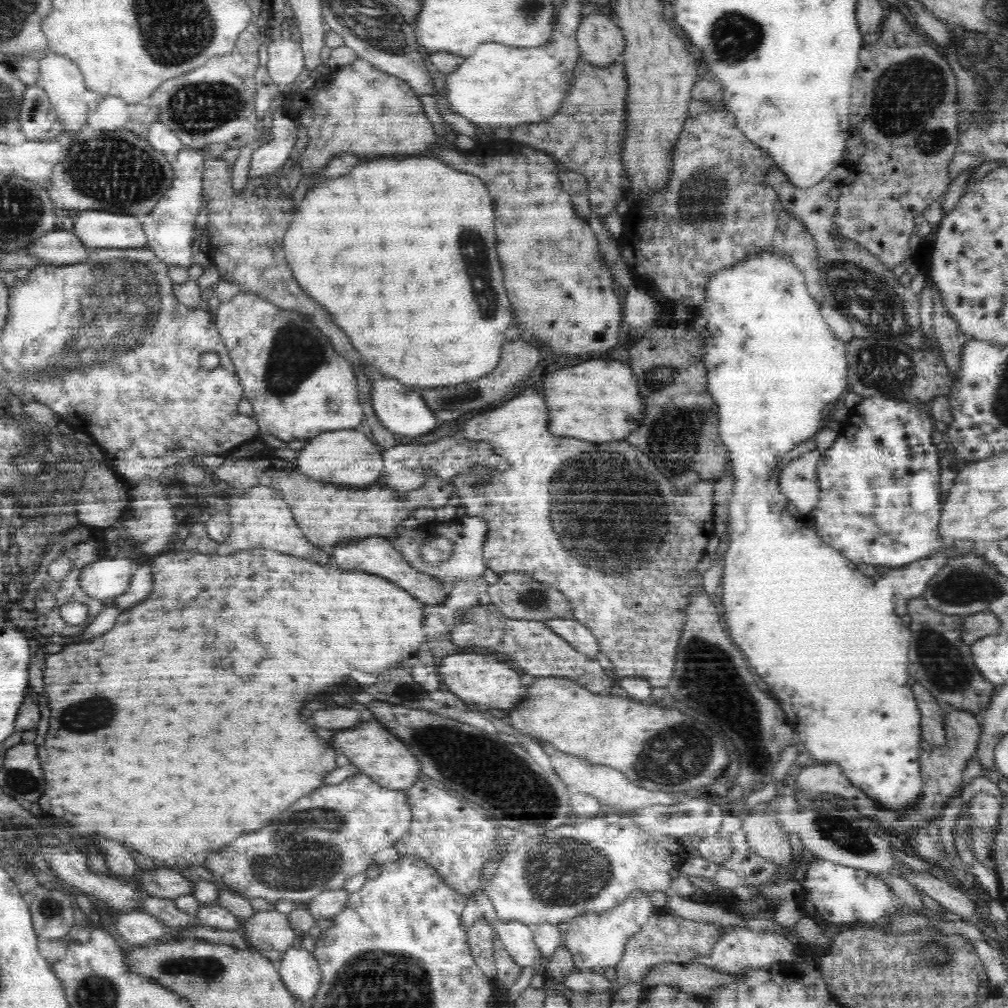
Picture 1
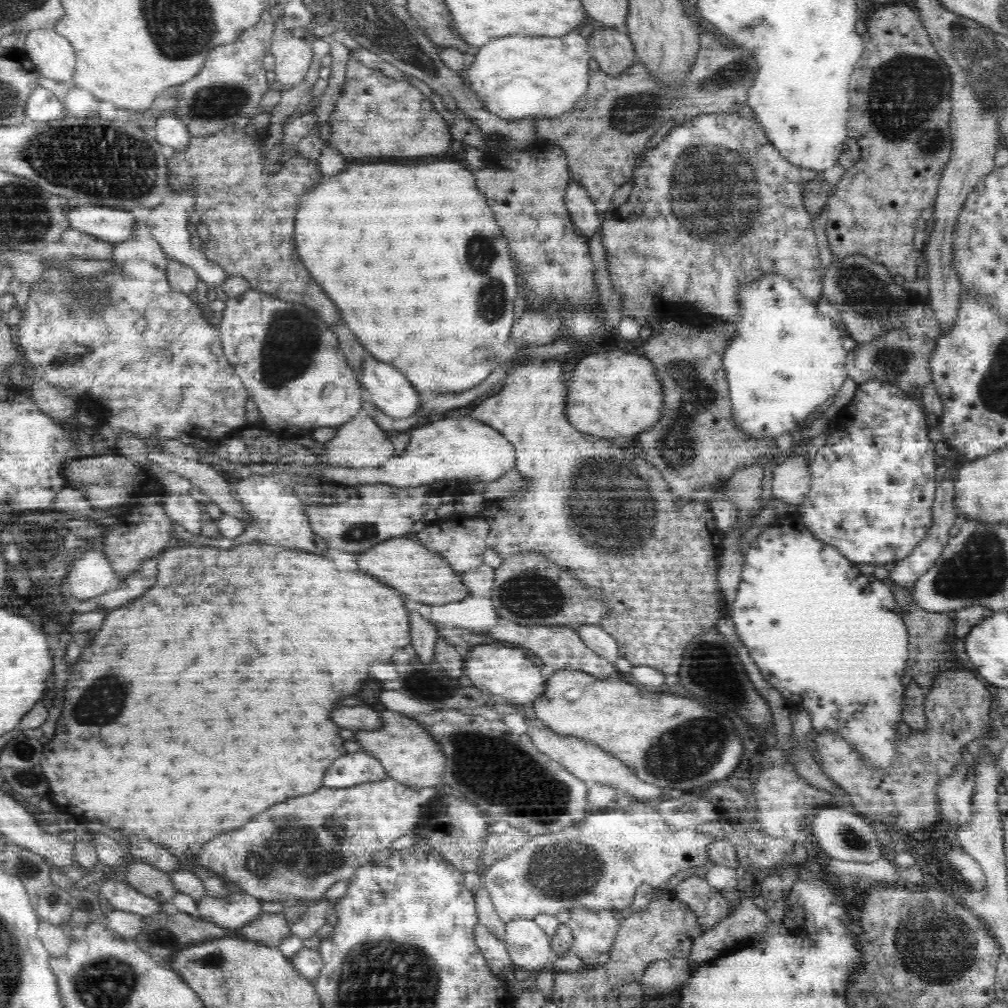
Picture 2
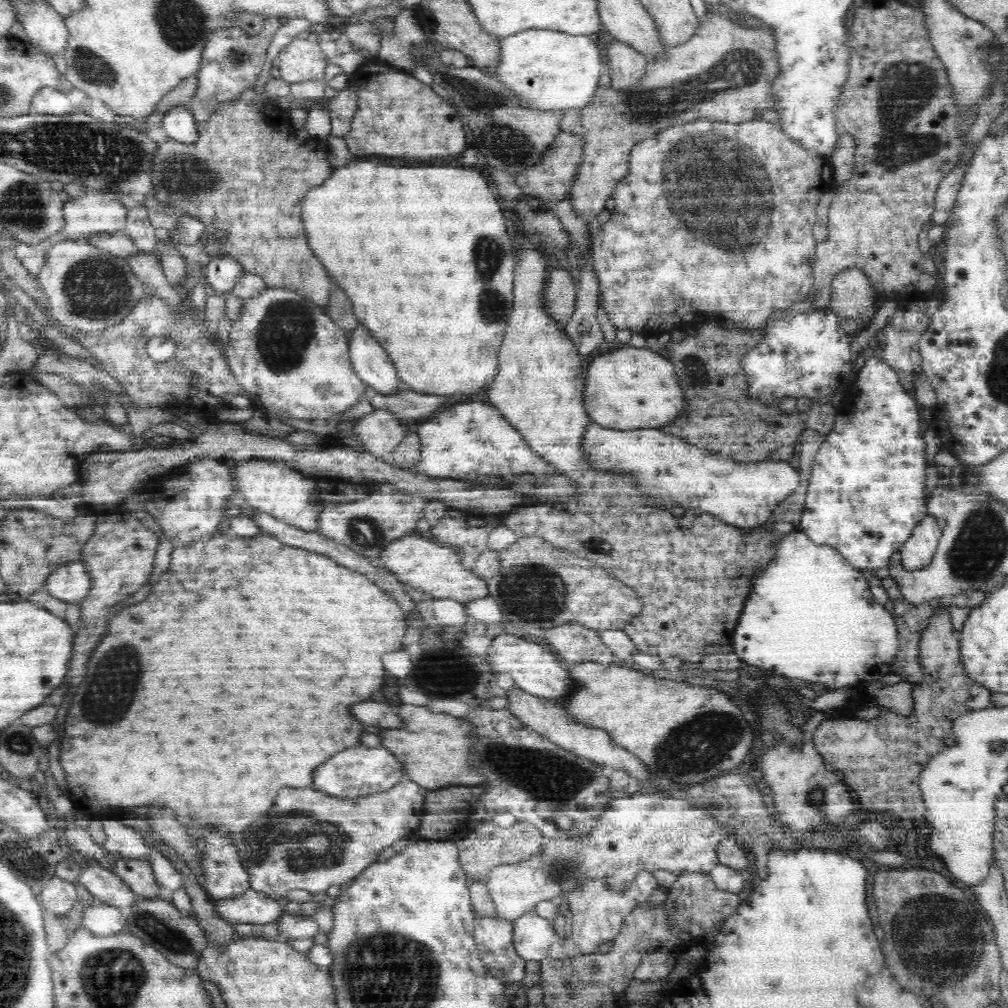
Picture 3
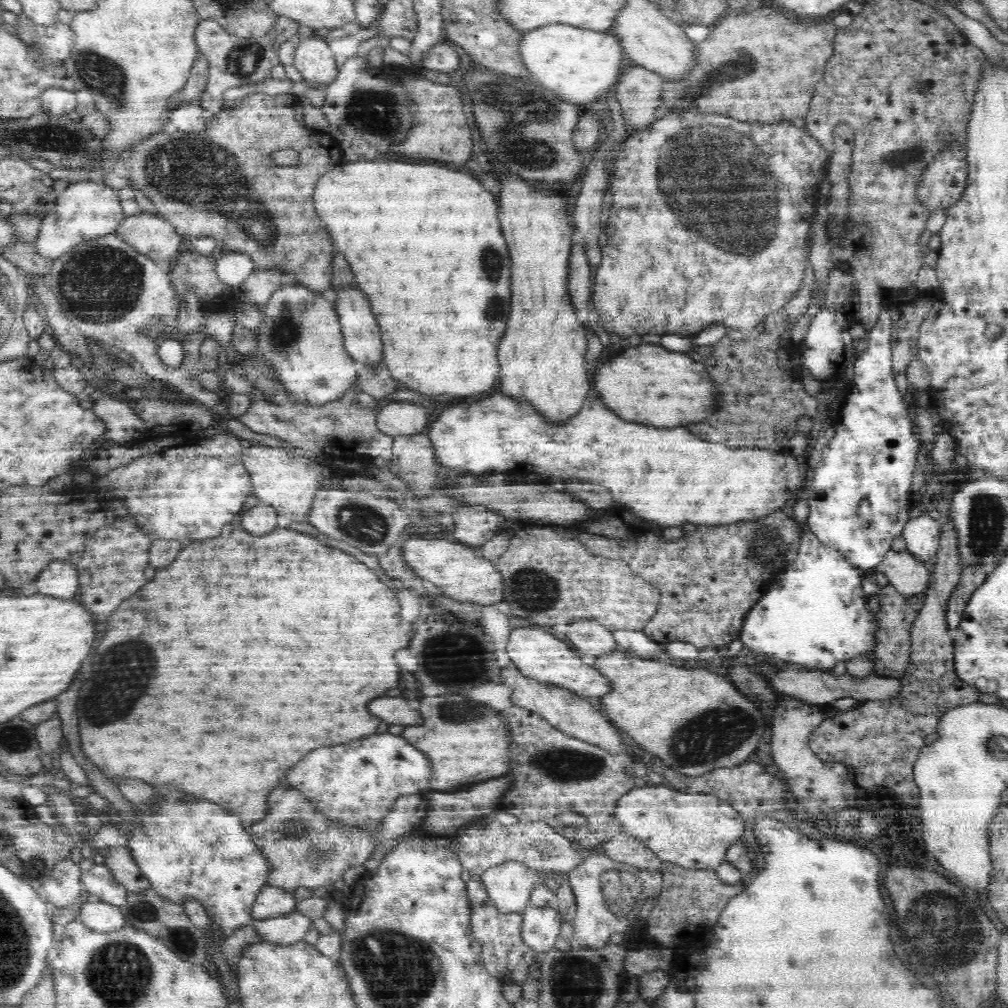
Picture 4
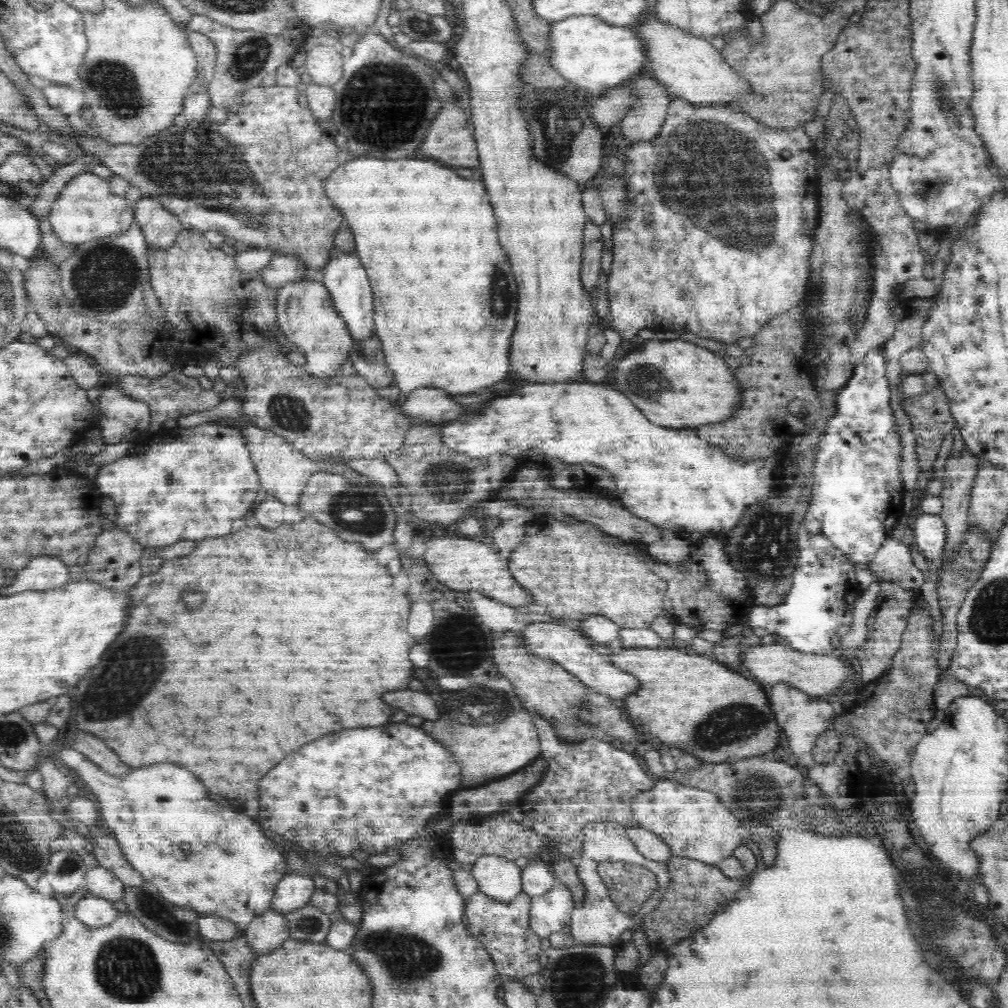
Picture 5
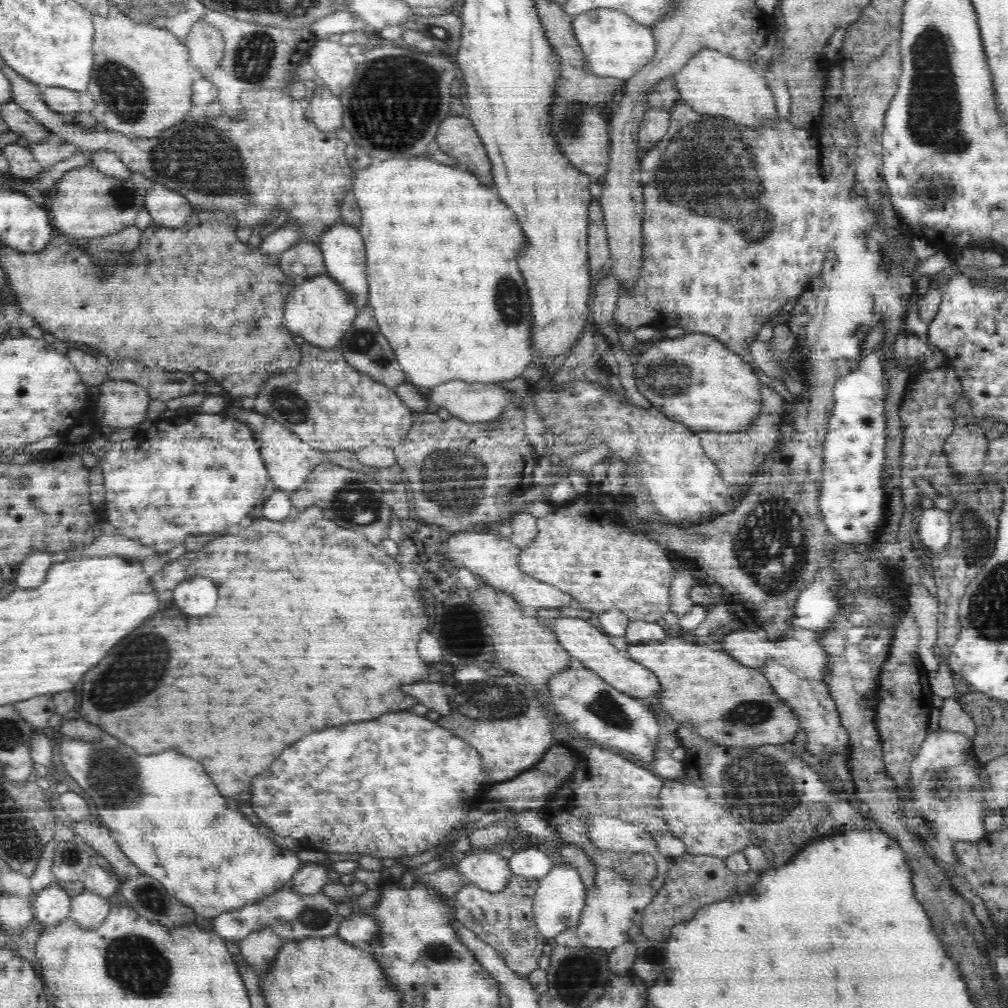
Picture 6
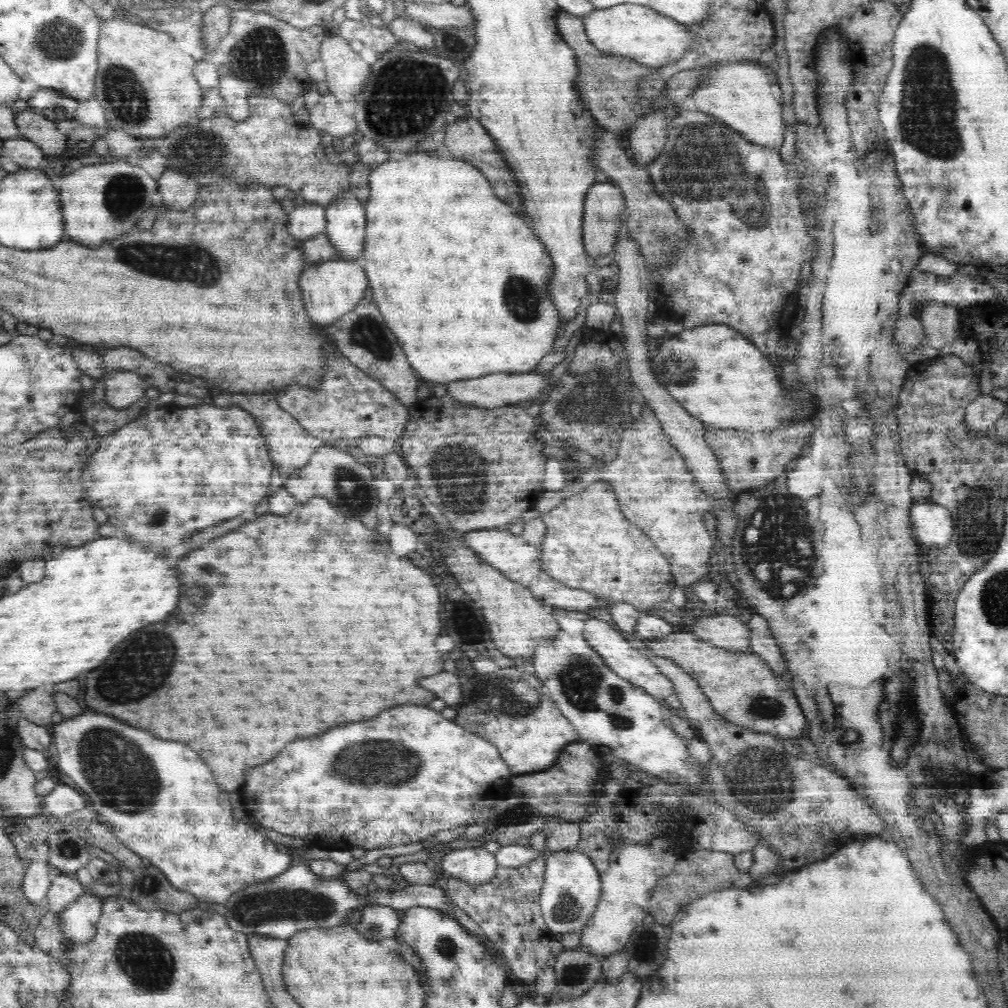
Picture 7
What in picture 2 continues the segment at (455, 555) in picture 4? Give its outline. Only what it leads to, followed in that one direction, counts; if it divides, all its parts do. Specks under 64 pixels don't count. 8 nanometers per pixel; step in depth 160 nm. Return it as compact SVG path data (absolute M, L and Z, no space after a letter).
M395 537L378 543L367 551L357 553L356 562L360 573L372 575L381 583L394 586L396 590L406 594L410 601L439 606L470 596L468 588L464 586L449 562L436 550L422 546L414 538Z

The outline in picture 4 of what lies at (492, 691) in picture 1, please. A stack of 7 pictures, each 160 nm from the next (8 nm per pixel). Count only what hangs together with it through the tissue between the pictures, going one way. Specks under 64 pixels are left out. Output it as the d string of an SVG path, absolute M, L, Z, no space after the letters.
M530 625L530 628L515 628L510 631L505 651L514 666L517 666L526 678L533 678L536 682L550 682L554 686L565 687L566 690L573 691L574 694L581 695L584 698L593 700L604 697L605 694L613 691L613 683L605 677L596 667L580 662L580 656L576 656L576 652L570 648L570 642L562 642L556 640L554 636L546 634L540 625Z

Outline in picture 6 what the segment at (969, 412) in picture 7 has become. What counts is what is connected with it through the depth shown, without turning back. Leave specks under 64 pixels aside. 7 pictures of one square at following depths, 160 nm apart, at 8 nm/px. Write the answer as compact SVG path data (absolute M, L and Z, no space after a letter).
M977 423L970 424L970 428L954 429L945 442L950 467L964 479L979 478L982 474L989 445L984 432Z

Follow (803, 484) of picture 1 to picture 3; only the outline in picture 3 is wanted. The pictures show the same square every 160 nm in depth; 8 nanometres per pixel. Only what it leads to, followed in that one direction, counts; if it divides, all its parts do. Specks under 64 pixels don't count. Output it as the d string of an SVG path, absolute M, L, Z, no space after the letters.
M589 420L586 430L582 434L582 449L593 466L615 472L615 474L630 474L639 484L639 488L654 498L653 504L658 509L670 508L680 504L684 508L692 508L696 516L710 513L719 522L729 526L754 527L764 525L770 520L772 511L789 495L792 495L800 486L799 470L792 468L789 462L760 462L738 463L730 459L729 455L717 454L717 451L705 450L705 447L694 446L685 438L678 438L674 434L666 434L657 428L642 428L636 430L614 430L600 426L597 422Z

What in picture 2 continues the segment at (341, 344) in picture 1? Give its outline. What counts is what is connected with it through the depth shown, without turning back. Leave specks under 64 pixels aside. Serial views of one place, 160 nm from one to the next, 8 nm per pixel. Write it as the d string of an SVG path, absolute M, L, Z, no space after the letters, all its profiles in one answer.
M234 125L226 130L214 132L212 135L191 137L185 151L175 152L168 160L168 172L170 190L172 193L184 189L194 189L196 193L196 204L194 210L200 215L201 222L211 230L211 239L206 245L208 250L207 260L218 264L226 272L228 277L241 276L245 278L252 290L265 291L272 294L274 298L286 302L298 302L314 310L317 317L325 322L330 329L340 322L338 310L334 302L322 292L321 286L313 275L309 273L306 264L297 255L294 242L294 222L296 206L300 202L292 202L302 190L306 192L312 188L318 180L322 180L316 160L308 160L303 156L296 156L286 160L286 164L278 170L278 174L270 174L266 170L268 162L262 158L262 146L256 144L254 138L248 138L242 132L232 132Z

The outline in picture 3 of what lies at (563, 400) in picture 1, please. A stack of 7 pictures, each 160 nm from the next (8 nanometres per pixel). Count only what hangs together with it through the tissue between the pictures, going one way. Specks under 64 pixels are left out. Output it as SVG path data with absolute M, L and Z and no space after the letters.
M628 347L594 354L585 372L586 414L600 426L614 430L657 428L688 412L688 398L681 390L673 363L648 347Z

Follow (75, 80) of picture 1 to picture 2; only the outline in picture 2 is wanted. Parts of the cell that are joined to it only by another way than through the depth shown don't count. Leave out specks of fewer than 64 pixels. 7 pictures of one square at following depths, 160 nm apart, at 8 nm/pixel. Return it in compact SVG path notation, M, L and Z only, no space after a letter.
M55 30L28 32L23 53L29 66L37 69L44 78L74 86L74 50Z

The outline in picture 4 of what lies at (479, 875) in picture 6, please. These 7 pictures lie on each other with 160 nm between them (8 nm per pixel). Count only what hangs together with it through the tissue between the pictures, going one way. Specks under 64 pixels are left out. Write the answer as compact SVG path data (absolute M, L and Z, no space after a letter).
M514 860L488 868L480 878L490 897L490 904L506 914L522 913L529 905L532 888L546 882L542 873Z

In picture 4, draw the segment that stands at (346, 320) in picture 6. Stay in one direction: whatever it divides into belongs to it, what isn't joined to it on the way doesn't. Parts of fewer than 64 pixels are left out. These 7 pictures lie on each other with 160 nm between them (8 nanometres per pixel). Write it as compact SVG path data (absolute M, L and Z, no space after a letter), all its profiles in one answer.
M286 282L260 309L264 319L253 330L257 349L265 354L266 362L272 363L273 374L297 402L324 406L350 390L350 382L356 382L359 365L346 352L338 313L320 292Z

